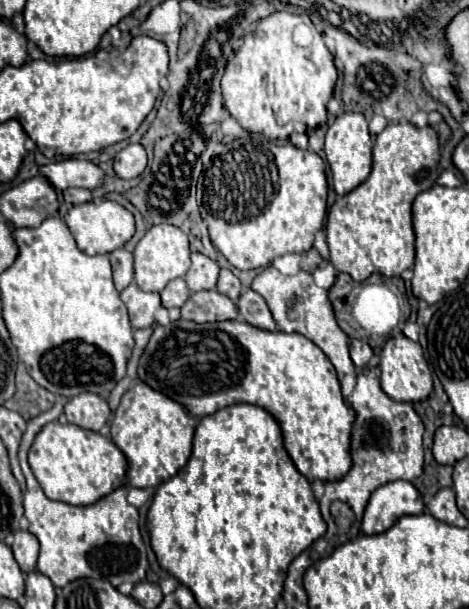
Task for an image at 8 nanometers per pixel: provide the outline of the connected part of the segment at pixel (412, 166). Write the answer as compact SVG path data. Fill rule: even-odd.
M388 123L388 127L376 135L372 149L372 173L368 179L352 189L348 195L340 197L328 211L326 219L326 243L330 247L330 263L336 271L348 273L354 281L364 281L372 273L384 277L396 277L410 269L414 263L414 231L412 231L412 201L424 189L430 189L440 175L438 169L440 147L438 137L432 127L414 127L412 123Z

